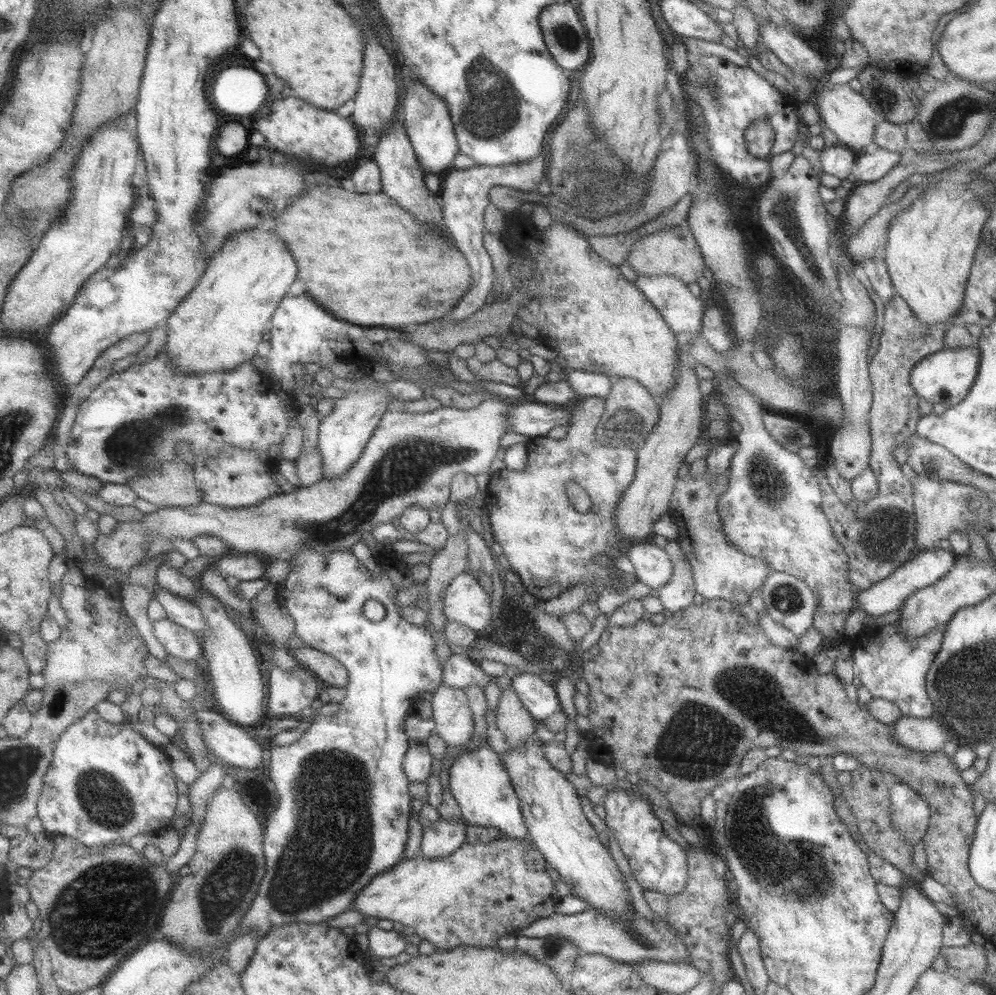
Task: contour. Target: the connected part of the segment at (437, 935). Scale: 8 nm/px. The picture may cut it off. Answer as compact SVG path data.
M496 839L480 844L466 843L456 853L442 858L428 858L423 855L403 860L392 871L377 878L366 890L362 890L356 908L362 915L378 919L389 919L411 926L424 940L429 940L439 950L452 951L459 947L488 949L497 947L498 940L507 934L519 938L525 928L544 918L558 914L558 907L564 898L557 896L556 882L552 878L553 868L545 854L531 844Z

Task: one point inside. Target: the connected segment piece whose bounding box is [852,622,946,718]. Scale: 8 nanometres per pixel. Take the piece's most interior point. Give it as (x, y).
(896, 670)

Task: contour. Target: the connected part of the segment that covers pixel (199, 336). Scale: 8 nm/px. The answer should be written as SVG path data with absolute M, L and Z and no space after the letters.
M256 227L230 235L200 284L167 322L169 336L161 339L161 345L175 360L175 367L185 373L209 373L253 362L260 344L272 333L278 307L298 280L300 266L288 246L272 229Z

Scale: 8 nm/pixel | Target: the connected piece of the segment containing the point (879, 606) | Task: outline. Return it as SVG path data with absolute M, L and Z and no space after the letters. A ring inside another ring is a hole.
M941 547L917 552L908 562L894 569L894 572L888 578L883 578L880 582L870 586L870 588L859 591L855 608L866 610L867 614L876 617L888 614L888 612L894 612L900 608L903 601L918 589L926 588L926 586L933 585L941 578L944 578L952 570L956 559L957 555L955 553L952 554L952 552L943 550Z

